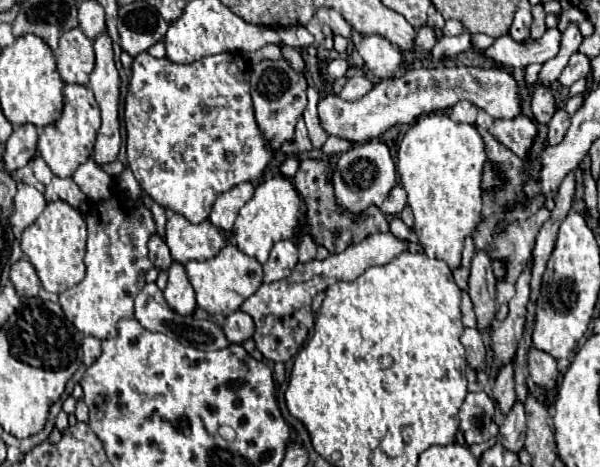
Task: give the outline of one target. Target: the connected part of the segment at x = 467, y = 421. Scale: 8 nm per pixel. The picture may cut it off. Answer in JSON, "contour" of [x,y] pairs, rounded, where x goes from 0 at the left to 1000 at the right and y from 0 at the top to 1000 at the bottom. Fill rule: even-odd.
{"contour":[[[782,839],[765,874],[765,916],[775,934],[775,946],[785,955],[825,938],[825,899],[825,861],[808,839]]]}

